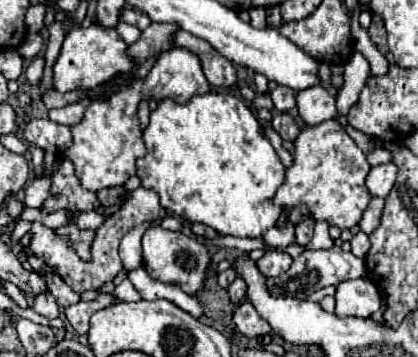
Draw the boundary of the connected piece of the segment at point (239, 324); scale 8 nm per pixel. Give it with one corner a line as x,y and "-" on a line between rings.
243,302
235,312
233,312
233,318
231,322
235,324
235,328
247,336
247,338
261,338
261,336
267,336
271,334
271,326
261,320
261,316
255,312
253,304
251,302

